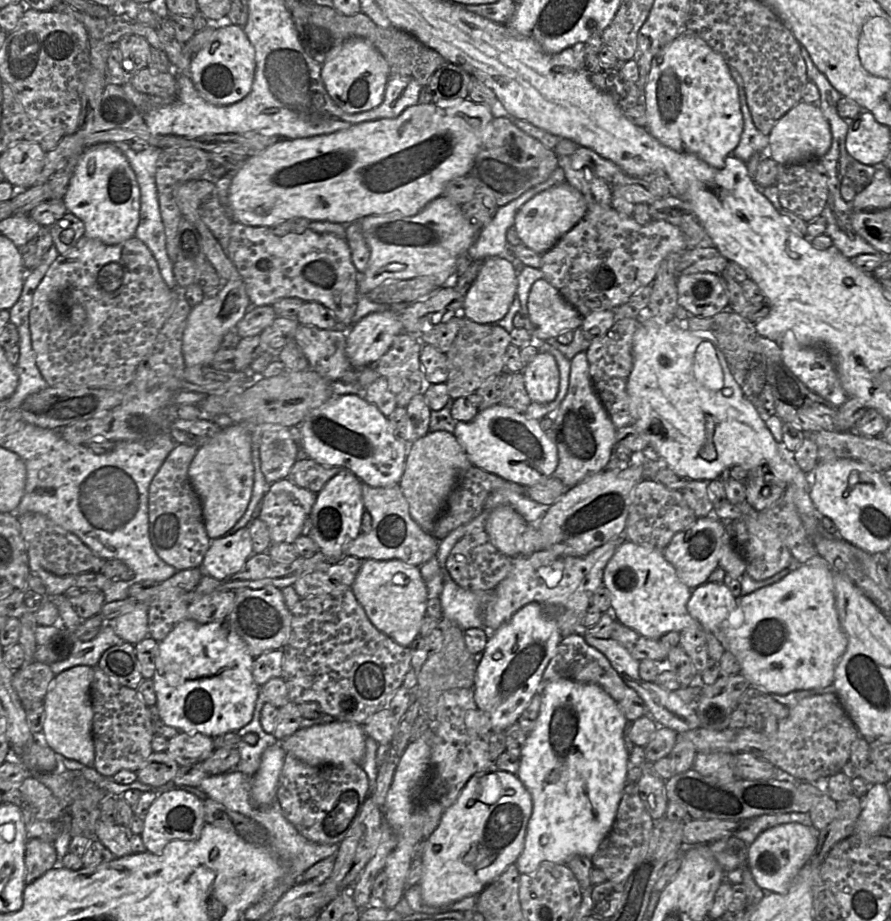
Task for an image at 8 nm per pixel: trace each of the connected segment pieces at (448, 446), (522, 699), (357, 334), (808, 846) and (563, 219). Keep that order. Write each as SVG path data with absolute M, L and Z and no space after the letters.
M429 432L412 442L399 486L407 500L411 517L425 532L432 534L459 474L471 465L467 454L450 432Z
M531 602L520 609L518 609L511 617L511 619L500 626L495 631L489 631L489 637L487 639L486 646L482 651L482 658L479 660L475 673L475 681L473 685L474 700L480 710L488 714L488 717L491 722L492 732L494 731L505 731L510 725L515 723L520 717L521 713L526 709L526 707L531 702L532 697L541 690L542 688L542 675L545 668L547 667L550 660L557 652L559 643L562 640L562 636L559 632L557 622L553 615L540 603Z
M391 310L373 312L353 324L347 331L346 356L356 367L374 364L389 350L394 338L403 333L399 313Z
M797 822L785 823L763 831L748 846L747 864L757 885L765 892L785 894L789 891L801 868L809 862L818 843L813 826Z
M568 182L546 189L522 205L515 216L514 227L522 242L543 255L569 232L588 211L583 194Z

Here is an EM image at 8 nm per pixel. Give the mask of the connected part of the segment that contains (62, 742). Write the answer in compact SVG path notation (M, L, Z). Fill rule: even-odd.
M78 665L62 671L51 682L43 700L45 720L43 741L55 753L80 762L86 767L94 767L95 748L92 737L93 709L91 702L91 682L93 667Z

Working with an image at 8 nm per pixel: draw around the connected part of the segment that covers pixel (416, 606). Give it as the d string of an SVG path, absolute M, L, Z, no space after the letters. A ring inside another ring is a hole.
M365 559L362 560L351 589L369 621L396 643L410 648L413 640L419 636L428 601L427 588L419 567L397 559Z

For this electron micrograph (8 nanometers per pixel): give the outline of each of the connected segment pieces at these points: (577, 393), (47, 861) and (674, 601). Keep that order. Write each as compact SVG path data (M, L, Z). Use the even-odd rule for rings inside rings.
M586 352L577 353L570 361L567 394L552 416L552 425L558 465L551 477L571 488L604 469L613 453L617 429L593 387Z
M38 838L28 839L25 846L24 861L26 884L35 881L59 864L54 844Z
M623 540L616 547L603 572L603 585L608 589L611 611L614 618L626 627L639 634L659 640L668 632L680 632L688 627L699 627L700 624L688 613L687 602L693 589L682 583L674 567L665 559L663 551L638 545L630 540Z

